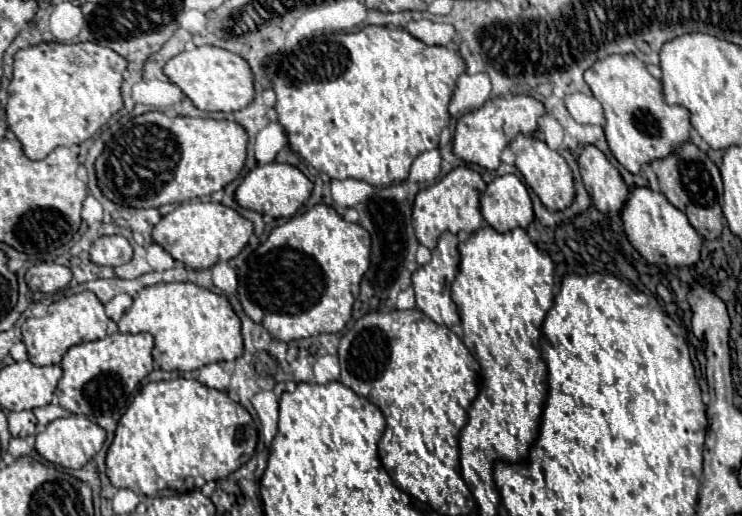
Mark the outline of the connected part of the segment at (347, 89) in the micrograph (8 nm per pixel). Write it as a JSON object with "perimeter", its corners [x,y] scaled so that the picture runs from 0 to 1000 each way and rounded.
{"perimeter":[[[492,50],[484,62],[454,62],[454,66],[433,66],[425,70],[419,78],[406,81],[400,93],[392,97],[392,105],[387,109],[387,132],[384,132],[384,109],[373,109],[365,112],[373,120],[373,136],[368,147],[360,147],[354,155],[354,171],[368,167],[373,198],[371,198],[371,213],[373,213],[373,240],[384,252],[387,271],[389,271],[389,287],[406,302],[408,310],[414,310],[425,329],[441,337],[443,345],[478,345],[478,349],[489,349],[500,360],[527,360],[530,353],[540,353],[549,345],[551,337],[551,322],[557,314],[557,306],[562,306],[562,298],[573,295],[573,291],[584,291],[592,279],[592,260],[600,244],[605,244],[605,190],[608,178],[613,171],[616,151],[627,140],[627,124],[621,116],[621,109],[616,105],[616,97],[608,93],[597,93],[597,89],[575,89],[570,81],[565,81],[562,74],[557,74],[549,58],[540,52],[522,50]]]}

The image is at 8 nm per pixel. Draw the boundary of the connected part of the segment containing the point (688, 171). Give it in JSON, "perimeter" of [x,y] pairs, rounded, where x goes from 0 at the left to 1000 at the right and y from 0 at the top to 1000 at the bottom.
{"perimeter":[[[934,275],[918,279],[910,295],[904,295],[899,306],[885,306],[877,314],[880,333],[888,345],[891,372],[896,384],[915,403],[926,422],[929,434],[950,461],[950,465],[964,465],[972,457],[974,446],[974,411],[972,411],[972,376],[974,376],[974,357],[969,341],[969,326],[964,314],[945,295]]]}

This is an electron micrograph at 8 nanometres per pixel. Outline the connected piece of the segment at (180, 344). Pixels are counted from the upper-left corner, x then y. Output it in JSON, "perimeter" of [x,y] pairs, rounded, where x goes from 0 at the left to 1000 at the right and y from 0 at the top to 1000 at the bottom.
{"perimeter":[[[230,547],[230,550],[209,550],[190,562],[182,578],[177,597],[160,616],[158,636],[163,647],[187,647],[198,643],[206,651],[206,694],[214,702],[217,717],[225,721],[257,721],[265,717],[282,702],[301,702],[301,698],[317,698],[327,686],[327,655],[325,655],[325,624],[319,609],[314,605],[311,589],[303,574],[295,574],[284,562],[268,558],[255,547]]]}

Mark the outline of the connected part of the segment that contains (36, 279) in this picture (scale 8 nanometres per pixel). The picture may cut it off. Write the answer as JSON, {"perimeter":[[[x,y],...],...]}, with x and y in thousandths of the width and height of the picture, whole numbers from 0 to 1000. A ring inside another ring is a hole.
{"perimeter":[[[47,512],[36,523],[34,531],[34,547],[42,562],[53,562],[58,570],[71,570],[82,558],[88,558],[96,543],[96,523],[90,516],[80,516],[80,512]]]}

